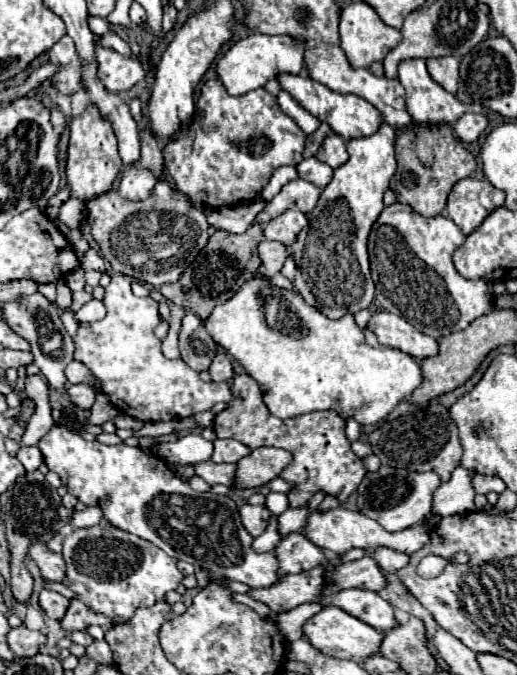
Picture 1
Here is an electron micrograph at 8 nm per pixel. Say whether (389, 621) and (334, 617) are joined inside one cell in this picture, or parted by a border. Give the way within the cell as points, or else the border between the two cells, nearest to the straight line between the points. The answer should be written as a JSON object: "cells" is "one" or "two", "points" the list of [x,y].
{"cells":"two","points":[[327,601],[341,608],[344,612],[351,614],[354,618],[358,618],[358,620],[384,633]]}

